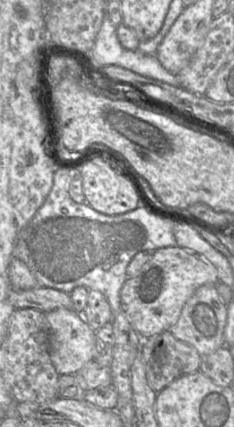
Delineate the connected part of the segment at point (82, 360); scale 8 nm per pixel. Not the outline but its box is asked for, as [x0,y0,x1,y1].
[45,308,95,375]

